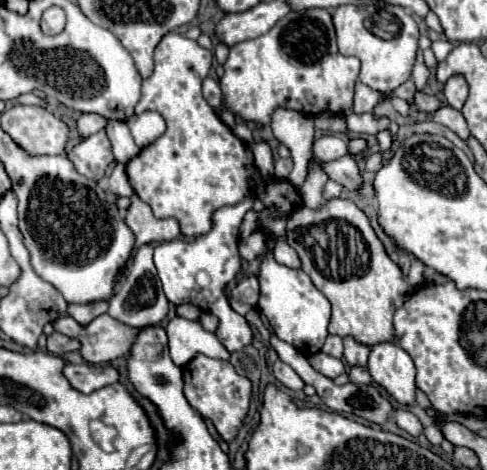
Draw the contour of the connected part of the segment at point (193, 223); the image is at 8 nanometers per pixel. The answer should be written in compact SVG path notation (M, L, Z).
M175 31L167 33L155 49L155 71L149 79L143 81L143 95L134 110L135 114L145 111L161 113L167 123L167 129L155 143L145 147L135 159L127 163L129 181L135 193L139 195L139 199L153 209L153 215L157 219L167 219L167 217L179 219L181 233L187 237L197 237L207 233L211 229L211 213L223 205L239 203L251 191L251 187L255 193L259 193L259 197L267 207L275 205L283 217L287 217L291 211L303 205L303 199L289 181L269 179L267 183L261 183L259 173L253 165L253 155L247 149L247 145L243 145L243 141L233 135L233 131L217 117L217 113L203 99L201 83L209 75L211 59L213 53L199 47L197 41L191 41Z

